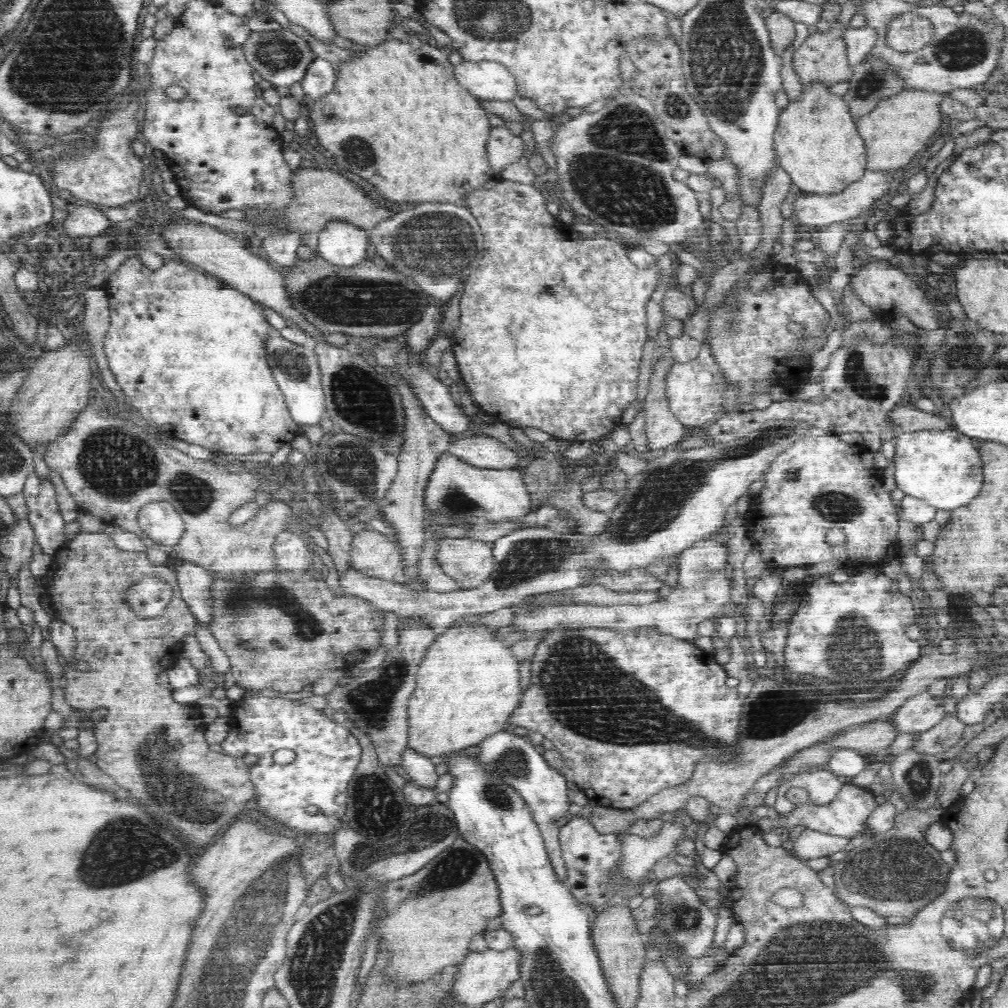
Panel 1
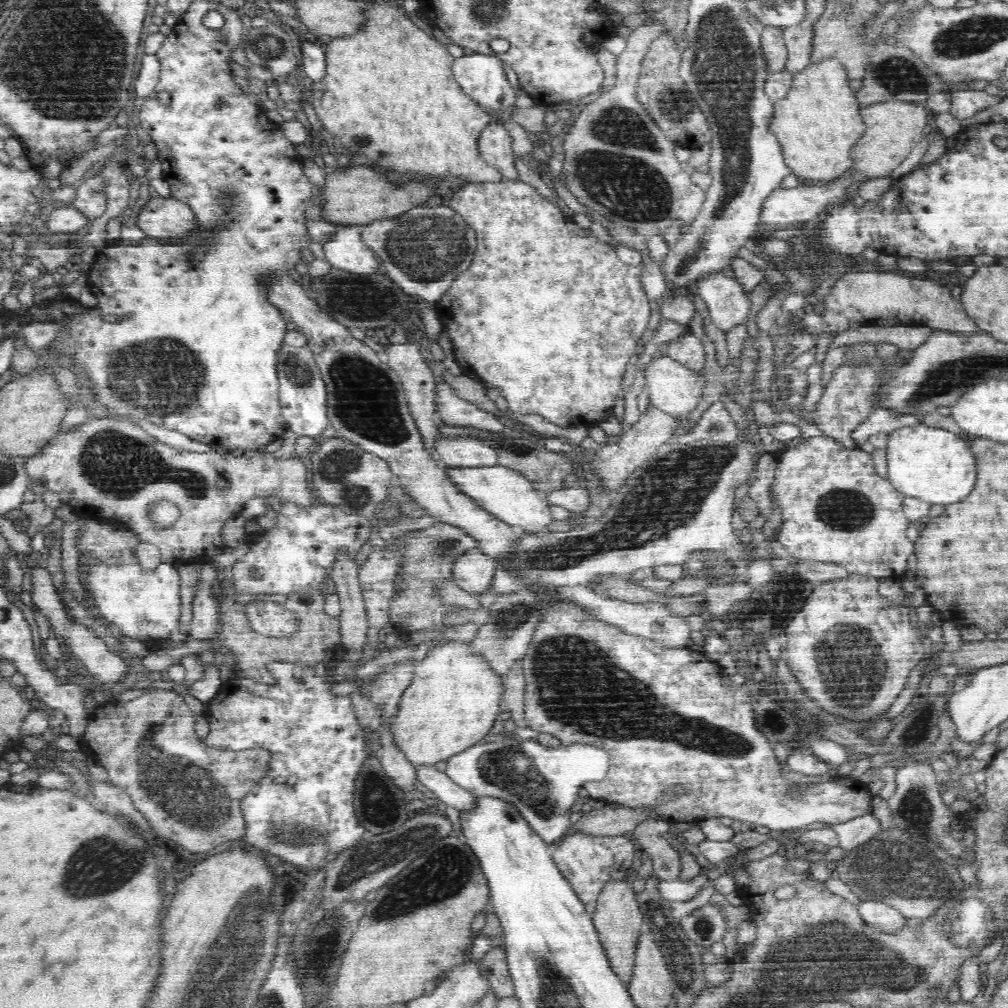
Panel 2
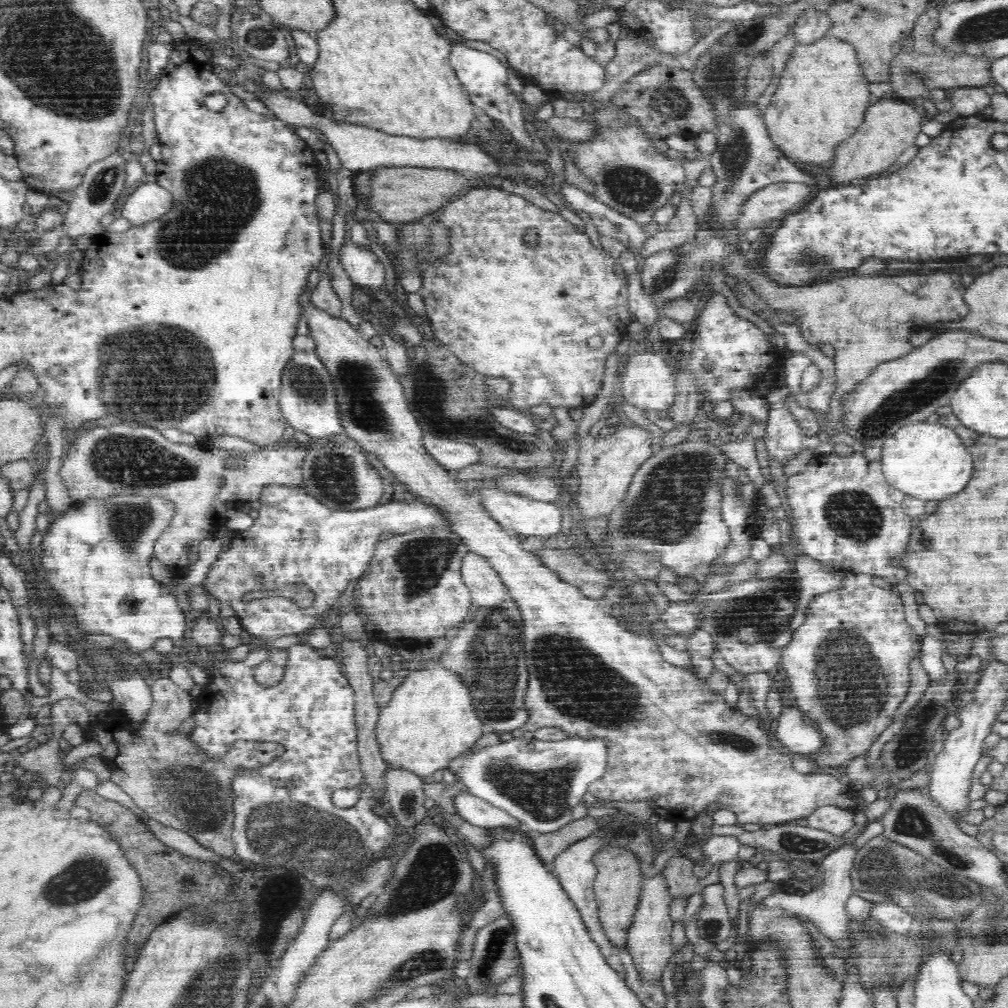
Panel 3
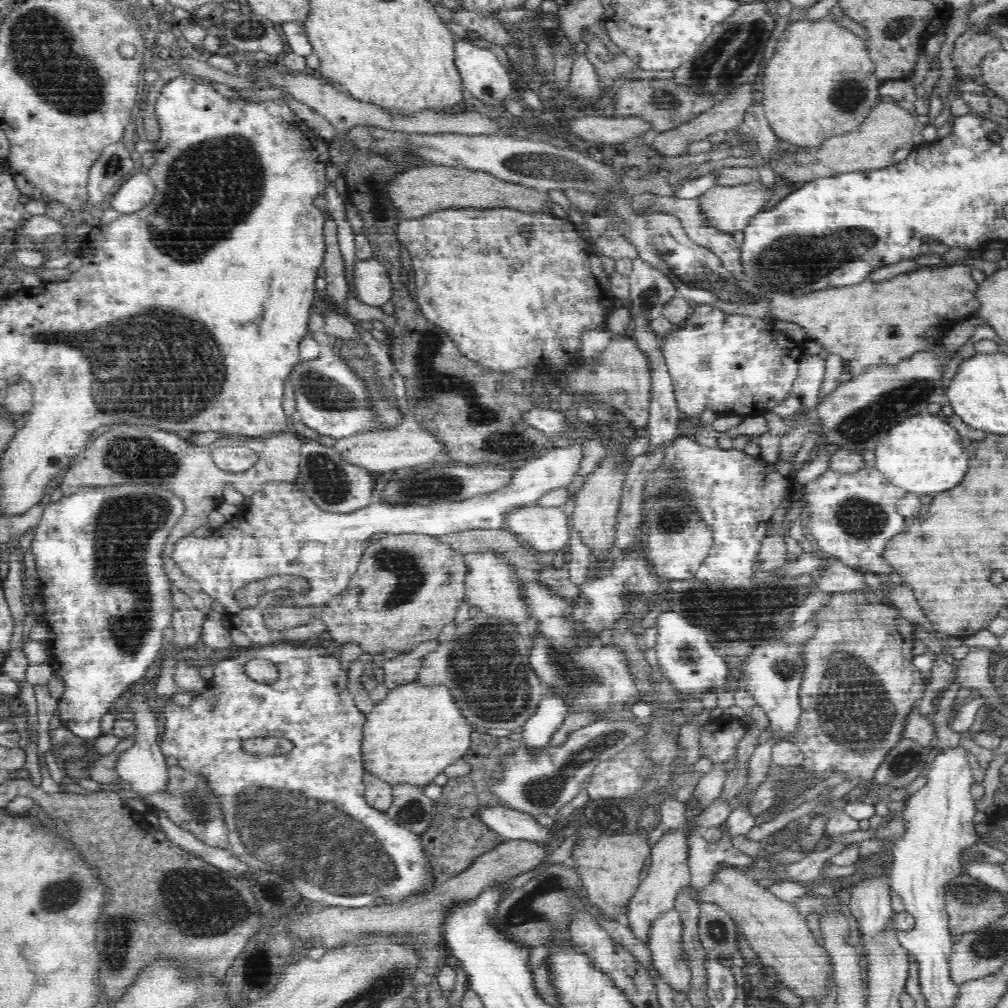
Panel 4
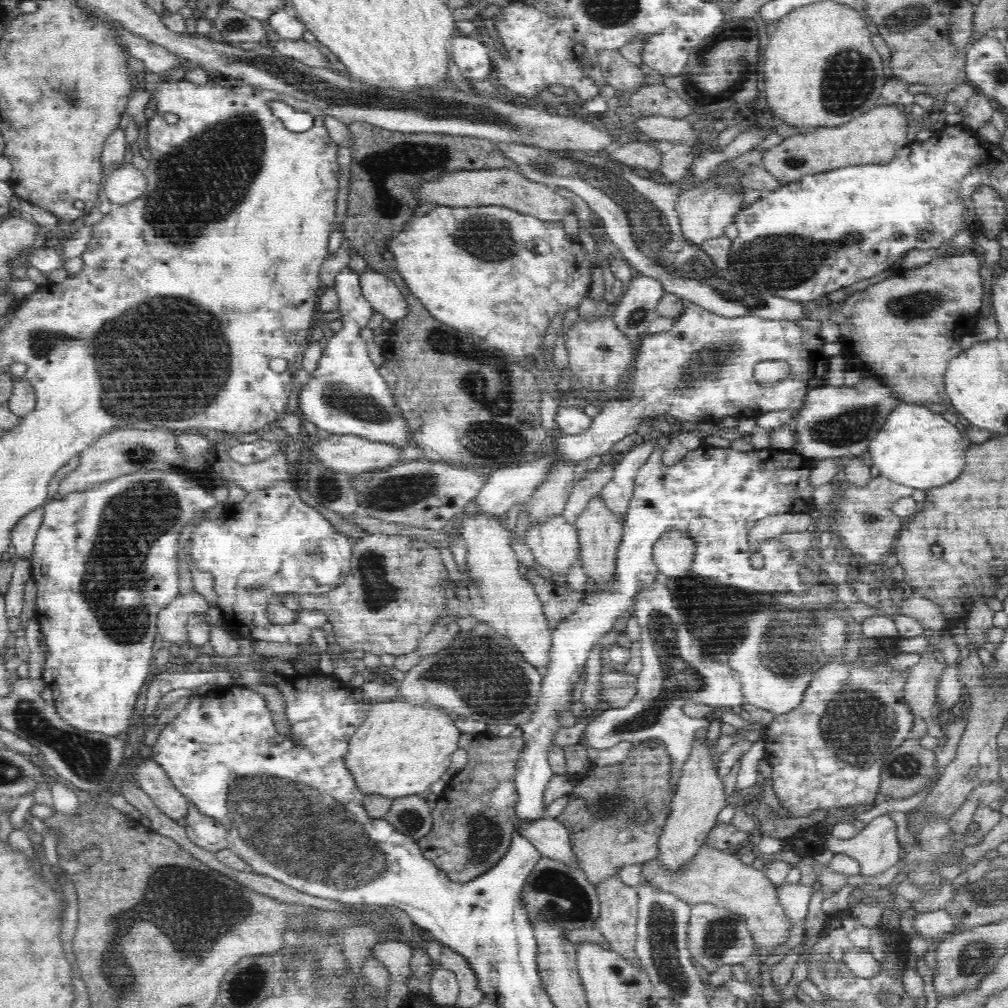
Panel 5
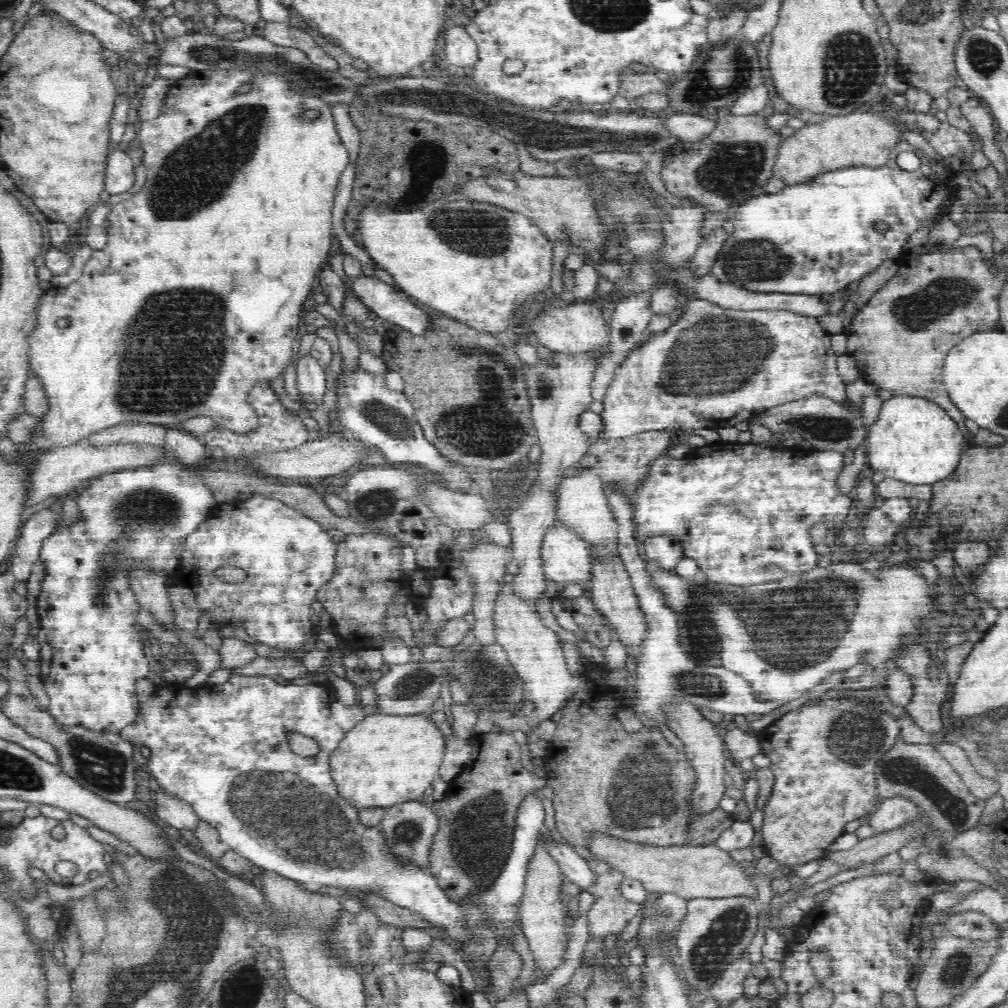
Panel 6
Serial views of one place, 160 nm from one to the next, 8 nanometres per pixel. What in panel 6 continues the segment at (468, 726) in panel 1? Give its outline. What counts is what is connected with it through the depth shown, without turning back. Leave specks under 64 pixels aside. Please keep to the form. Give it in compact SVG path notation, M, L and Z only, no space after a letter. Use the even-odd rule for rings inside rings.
M375 711L366 715L346 733L334 752L330 752L330 776L338 787L338 794L352 803L354 807L393 807L411 800L420 800L426 788L430 788L434 779L438 777L440 766L444 761L446 741L428 714L422 715L389 715L382 711Z

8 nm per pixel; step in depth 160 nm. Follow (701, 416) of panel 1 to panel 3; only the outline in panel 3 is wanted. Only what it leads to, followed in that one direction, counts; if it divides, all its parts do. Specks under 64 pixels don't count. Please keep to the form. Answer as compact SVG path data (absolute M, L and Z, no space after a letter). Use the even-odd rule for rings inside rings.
M656 349L649 350L644 354L636 354L626 362L626 370L622 374L624 392L620 396L622 400L628 400L628 403L640 408L642 412L655 410L665 413L674 404L677 380L674 367L668 364L662 352Z

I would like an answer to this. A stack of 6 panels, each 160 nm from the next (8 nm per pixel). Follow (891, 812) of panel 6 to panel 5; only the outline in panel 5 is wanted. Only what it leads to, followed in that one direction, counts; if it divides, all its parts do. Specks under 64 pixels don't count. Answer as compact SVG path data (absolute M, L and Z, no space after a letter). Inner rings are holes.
M886 813L869 822L854 838L840 840L832 835L826 836L825 847L834 854L842 853L855 858L861 864L859 874L862 876L882 874L884 870L895 868L895 864L900 860L898 852L901 846L896 838L896 823Z

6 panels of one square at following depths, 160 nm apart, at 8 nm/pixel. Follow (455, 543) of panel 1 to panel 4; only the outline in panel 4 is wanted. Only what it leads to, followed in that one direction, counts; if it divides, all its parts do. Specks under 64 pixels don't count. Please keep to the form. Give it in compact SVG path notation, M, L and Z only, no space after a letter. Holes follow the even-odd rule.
M476 552L465 556L465 598L473 603L480 612L506 620L520 629L521 634L534 638L538 633L538 623L530 617L530 609L524 601L524 584L516 573L516 566L512 566L502 557L502 554L494 552Z

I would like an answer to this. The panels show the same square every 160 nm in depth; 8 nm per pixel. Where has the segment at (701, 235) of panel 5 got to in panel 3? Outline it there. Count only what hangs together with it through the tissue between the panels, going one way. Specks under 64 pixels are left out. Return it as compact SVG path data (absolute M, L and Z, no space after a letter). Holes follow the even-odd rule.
M776 182L760 188L742 204L742 212L736 218L737 232L766 228L775 219L802 208L810 194L809 185L795 182Z

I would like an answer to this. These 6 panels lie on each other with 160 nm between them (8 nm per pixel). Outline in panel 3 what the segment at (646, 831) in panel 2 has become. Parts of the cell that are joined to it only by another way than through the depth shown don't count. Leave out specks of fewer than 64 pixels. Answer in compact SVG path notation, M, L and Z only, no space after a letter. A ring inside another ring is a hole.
M672 857L663 870L666 882L669 887L669 893L674 897L688 897L701 892L710 884L719 883L719 865L712 866L712 872L700 880L693 874L693 862L690 858Z

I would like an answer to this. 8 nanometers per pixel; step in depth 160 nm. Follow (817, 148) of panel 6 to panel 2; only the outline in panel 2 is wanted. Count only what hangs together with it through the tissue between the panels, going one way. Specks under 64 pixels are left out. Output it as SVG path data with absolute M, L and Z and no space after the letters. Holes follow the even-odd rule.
M892 100L874 103L860 112L866 130L854 143L855 146L850 148L850 156L854 154L856 170L864 174L865 180L890 176L908 158L927 134L929 111L923 104Z

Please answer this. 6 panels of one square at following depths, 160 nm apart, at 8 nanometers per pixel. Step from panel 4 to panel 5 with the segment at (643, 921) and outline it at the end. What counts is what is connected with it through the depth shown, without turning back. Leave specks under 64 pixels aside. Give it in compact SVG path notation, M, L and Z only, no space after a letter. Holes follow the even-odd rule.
M696 742L690 748L690 756L683 766L673 803L670 805L669 818L658 841L658 860L669 872L676 872L690 862L690 858L704 845L708 832L715 826L716 816L730 801L724 798L722 779L716 774L716 766L710 754L710 748L702 742Z

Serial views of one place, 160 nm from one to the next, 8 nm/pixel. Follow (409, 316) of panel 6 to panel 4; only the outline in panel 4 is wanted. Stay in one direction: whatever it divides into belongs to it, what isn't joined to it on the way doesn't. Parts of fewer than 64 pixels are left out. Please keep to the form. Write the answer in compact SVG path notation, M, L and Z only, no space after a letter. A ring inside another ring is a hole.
M357 260L353 268L357 298L373 307L380 307L392 300L395 288L386 267L378 260Z

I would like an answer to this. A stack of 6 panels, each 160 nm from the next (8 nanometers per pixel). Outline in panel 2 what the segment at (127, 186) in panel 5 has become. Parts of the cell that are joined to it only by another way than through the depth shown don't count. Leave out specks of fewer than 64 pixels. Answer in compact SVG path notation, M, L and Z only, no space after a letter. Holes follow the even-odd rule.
M171 196L146 198L146 205L138 213L136 226L148 236L174 240L178 236L197 235L194 211Z

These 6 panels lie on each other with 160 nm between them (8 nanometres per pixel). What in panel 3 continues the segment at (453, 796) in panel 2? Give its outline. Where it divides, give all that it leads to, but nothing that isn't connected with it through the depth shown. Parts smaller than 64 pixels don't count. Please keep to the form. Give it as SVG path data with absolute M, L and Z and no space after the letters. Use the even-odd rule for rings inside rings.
M461 792L455 800L459 815L470 824L485 829L508 828L518 829L521 822L508 814L503 808L490 804L487 800L468 792Z

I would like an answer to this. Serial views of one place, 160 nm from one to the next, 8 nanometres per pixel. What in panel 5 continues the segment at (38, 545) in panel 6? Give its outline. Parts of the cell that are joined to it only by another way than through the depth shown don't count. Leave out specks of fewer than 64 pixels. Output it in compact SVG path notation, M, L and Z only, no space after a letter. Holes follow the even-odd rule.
M44 505L36 508L33 512L28 512L22 520L14 525L10 533L11 550L18 558L30 559L32 556L32 548L34 548L37 532L43 520Z

